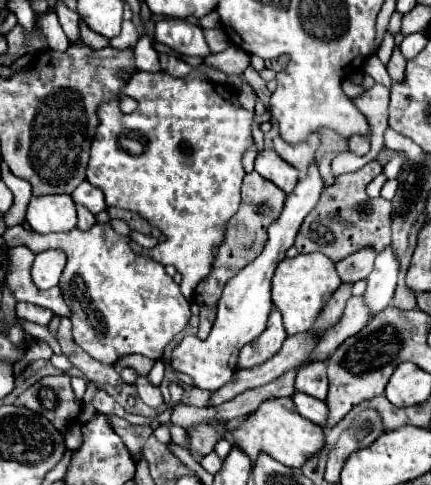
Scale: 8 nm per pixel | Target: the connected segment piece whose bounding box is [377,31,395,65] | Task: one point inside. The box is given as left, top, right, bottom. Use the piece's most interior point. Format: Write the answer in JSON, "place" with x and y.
{"place":[386,47]}

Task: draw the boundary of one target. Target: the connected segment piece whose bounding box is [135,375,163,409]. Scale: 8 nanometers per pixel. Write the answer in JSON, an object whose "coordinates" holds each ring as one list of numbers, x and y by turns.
{"coordinates":[[141,375,137,377,135,381,137,389,139,389,139,397,149,405,149,407,161,407,163,405,163,395,159,391,159,387,155,387,151,381,149,381,149,375]]}

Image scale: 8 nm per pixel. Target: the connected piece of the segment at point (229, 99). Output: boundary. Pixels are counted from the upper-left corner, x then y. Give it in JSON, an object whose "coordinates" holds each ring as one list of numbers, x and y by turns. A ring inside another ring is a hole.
{"coordinates":[[193,69,187,77,171,77,165,71,137,71,129,79,125,95,139,101,133,113,123,114,115,101,97,111,99,127,91,143,87,181,105,193,107,207,133,211,165,235,163,245,145,249,145,253,161,265,173,265,183,275,179,285,183,297,191,299,197,283,211,273,215,249,223,245,225,225,239,209,239,189,245,175,241,159,247,145,253,145,253,111,241,107,233,87,213,83,199,69]]}

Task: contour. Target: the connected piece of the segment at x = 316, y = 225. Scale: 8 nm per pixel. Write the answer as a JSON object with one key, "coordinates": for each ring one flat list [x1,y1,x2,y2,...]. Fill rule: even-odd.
{"coordinates":[[371,161,353,173,339,175,335,179,335,185,325,187,319,203,305,217,297,233,295,247,299,249,299,253,319,251,333,261,341,261,343,257,367,245,375,247,377,251,383,251,385,247,389,247,391,245,391,211,393,211,391,201,383,201,381,197,371,199,365,193,367,183,379,173,381,173,381,165,377,161]]}

